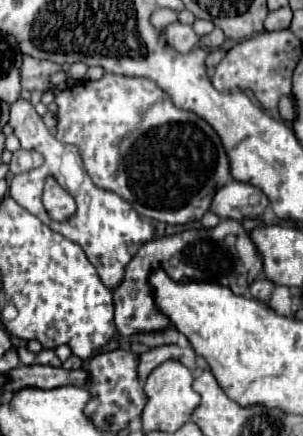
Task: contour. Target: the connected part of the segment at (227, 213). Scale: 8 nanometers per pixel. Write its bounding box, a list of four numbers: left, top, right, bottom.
[211,181,257,219]

